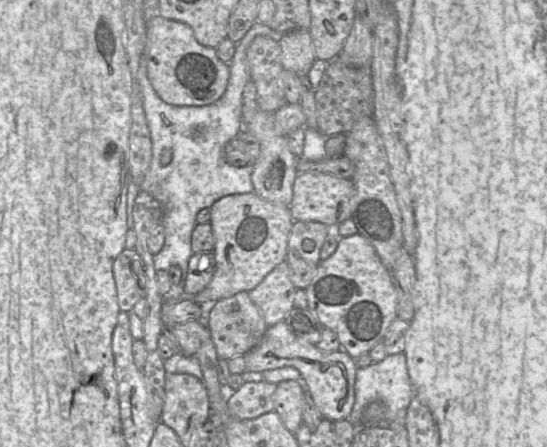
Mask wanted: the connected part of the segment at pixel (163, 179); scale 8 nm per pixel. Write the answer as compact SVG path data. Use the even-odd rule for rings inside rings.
M256 22L251 29L236 43L236 52L229 66L229 79L223 96L216 102L206 106L172 106L163 102L151 86L147 76L146 57L143 53L138 68L138 83L141 91L143 109L147 121L150 138L152 143L152 159L149 169L140 185L129 184L127 194L127 223L128 228L133 227L132 209L136 197L140 192L149 193L159 202L163 210L162 226L165 233L165 243L161 251L153 256L155 269L168 272L173 266L178 266L182 271L182 280L184 281L188 262L193 254L191 249L191 235L197 225L197 213L210 207L219 199L235 194L246 194L254 191L251 181L253 166L251 164L243 167L234 167L225 162L222 150L224 145L233 138L236 138L243 131L242 122L242 94L245 86L250 79L250 68L247 61L247 50L252 41L257 36L267 36L279 42L283 33L272 29L269 25Z

